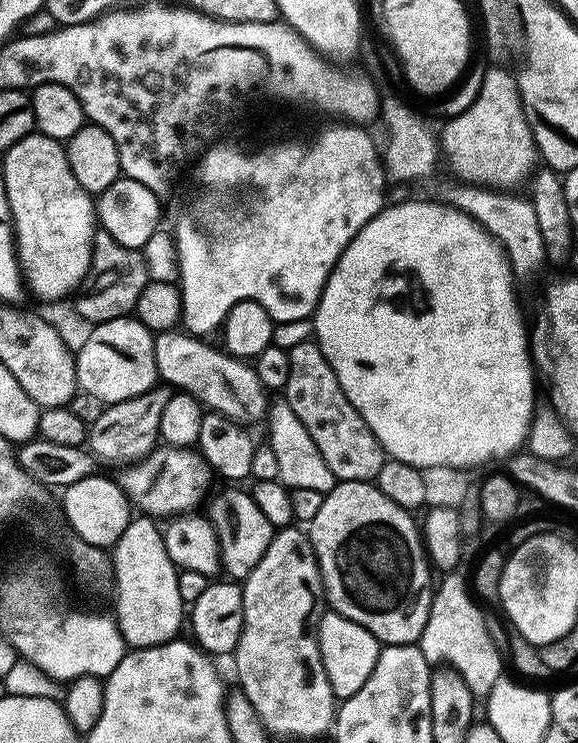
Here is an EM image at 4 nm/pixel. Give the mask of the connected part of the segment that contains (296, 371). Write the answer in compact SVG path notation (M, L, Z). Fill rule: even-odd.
M308 340L288 348L290 382L286 382L282 389L283 399L318 446L318 453L322 454L337 481L375 481L378 470L382 470L386 459L384 448L378 438L374 438L370 426L366 426L362 414L354 410L342 386L338 386L338 378L330 362L326 362L319 344Z

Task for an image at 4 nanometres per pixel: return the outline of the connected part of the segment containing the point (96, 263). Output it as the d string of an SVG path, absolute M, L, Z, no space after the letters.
M97 231L96 237L92 239L92 257L88 266L88 273L80 282L80 287L75 293L76 312L84 320L89 320L89 325L95 326L105 324L111 320L117 320L123 316L135 313L136 303L142 294L142 290L150 283L148 267L144 261L143 251L139 248L127 248L122 246L109 232Z

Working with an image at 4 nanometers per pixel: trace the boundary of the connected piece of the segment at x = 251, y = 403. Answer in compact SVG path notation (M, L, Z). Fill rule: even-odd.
M184 330L155 333L154 362L157 377L173 389L189 392L205 409L220 412L236 424L253 426L260 419L264 420L269 415L270 396L258 382L255 367L204 343L208 342Z

